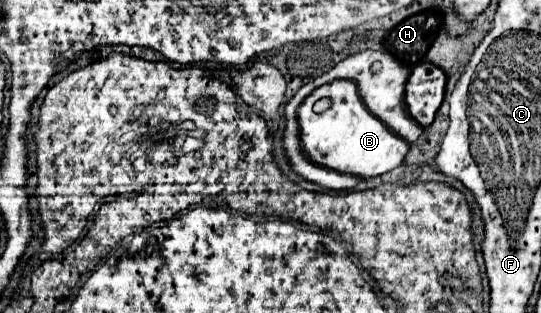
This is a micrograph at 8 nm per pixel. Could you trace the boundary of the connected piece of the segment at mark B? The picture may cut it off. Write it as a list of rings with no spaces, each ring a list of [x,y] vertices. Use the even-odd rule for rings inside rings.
[[[335,80],[331,84],[323,84],[321,88],[313,90],[297,108],[297,122],[299,122],[301,150],[313,164],[343,174],[351,174],[361,180],[381,176],[397,168],[399,164],[403,164],[403,158],[409,152],[409,144],[403,138],[395,136],[379,118],[375,118],[365,108],[365,104],[357,94],[355,82],[351,80]],[[321,98],[329,98],[331,108],[327,108],[321,114],[315,114],[313,104]]]

